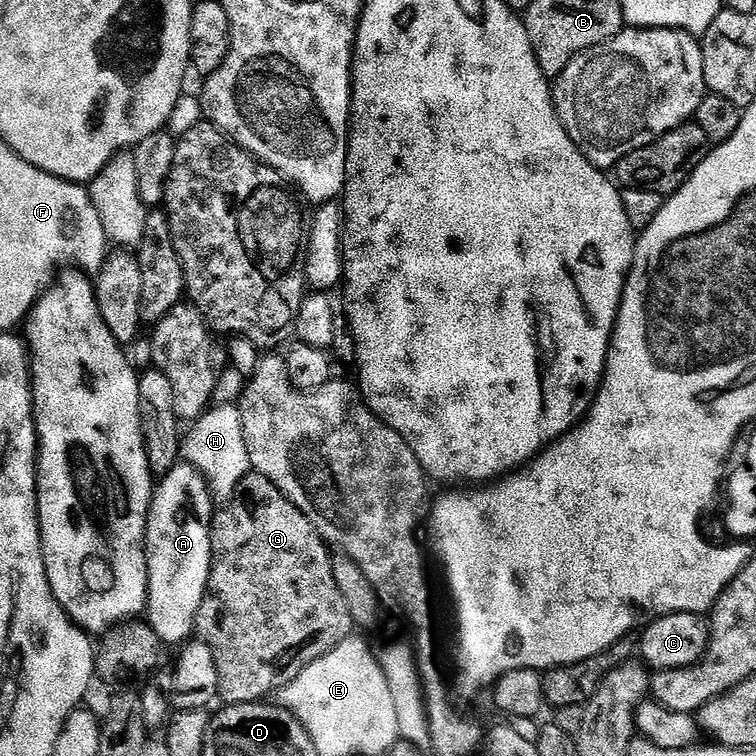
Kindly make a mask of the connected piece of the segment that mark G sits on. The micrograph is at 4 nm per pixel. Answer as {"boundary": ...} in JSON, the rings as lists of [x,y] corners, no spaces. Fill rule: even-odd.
{"boundary":[[[249,472],[248,476],[242,478],[241,484],[238,485],[235,498],[223,505],[218,512],[220,513],[217,516],[215,513],[210,520],[212,569],[204,601],[196,615],[194,632],[206,646],[210,646],[210,650],[214,654],[214,666],[218,666],[219,699],[224,700],[225,705],[254,704],[271,697],[268,695],[272,691],[275,693],[277,690],[283,690],[287,684],[294,682],[294,678],[298,678],[298,674],[302,674],[302,670],[306,670],[306,666],[310,666],[310,662],[322,658],[322,654],[326,654],[334,646],[338,646],[338,642],[353,635],[352,612],[348,609],[351,608],[349,600],[342,598],[342,590],[338,590],[338,582],[334,582],[333,553],[330,551],[329,545],[325,544],[324,539],[318,534],[318,530],[314,530],[310,518],[306,518],[306,514],[302,514],[302,510],[298,510],[298,506],[294,506],[294,502],[290,502],[290,498],[286,498],[282,494],[282,490],[278,490],[278,486],[270,478],[257,472]]]}

